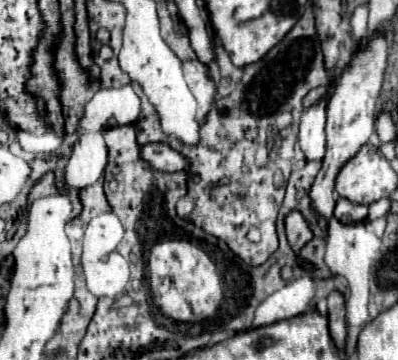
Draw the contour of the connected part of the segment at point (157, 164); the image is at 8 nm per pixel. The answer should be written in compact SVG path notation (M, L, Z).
M147 143L141 147L141 159L147 161L155 171L183 171L187 167L187 159L173 151L165 143Z

